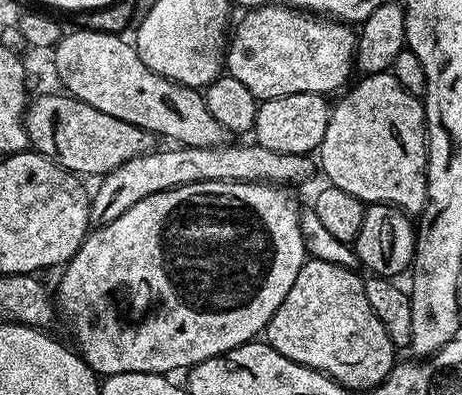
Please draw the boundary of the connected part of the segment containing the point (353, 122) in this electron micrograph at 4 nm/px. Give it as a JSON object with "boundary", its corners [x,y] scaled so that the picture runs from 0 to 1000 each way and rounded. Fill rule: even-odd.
{"boundary":[[[846,185],[788,187],[779,200],[779,210],[768,223],[762,218],[749,233],[753,241],[734,263],[723,263],[716,271],[712,316],[703,327],[703,347],[695,357],[686,385],[688,420],[695,425],[695,433],[708,441],[706,461],[714,471],[738,478],[747,489],[764,489],[764,499],[779,504],[788,519],[842,514],[848,524],[864,524],[870,534],[883,539],[913,537],[916,524],[924,514],[924,289],[916,284],[916,261],[909,243],[887,241],[868,215],[868,205],[859,205],[853,187]]]}

